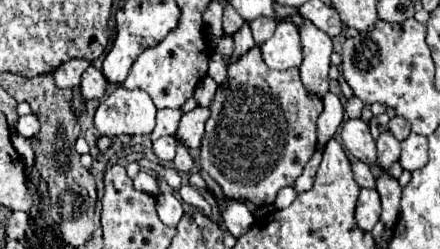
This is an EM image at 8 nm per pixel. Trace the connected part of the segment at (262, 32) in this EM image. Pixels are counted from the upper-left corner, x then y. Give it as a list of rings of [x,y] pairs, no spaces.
[[[258,17],[258,19],[250,21],[250,29],[252,29],[254,41],[260,45],[272,37],[272,33],[276,29],[276,21],[272,21],[272,17]]]

